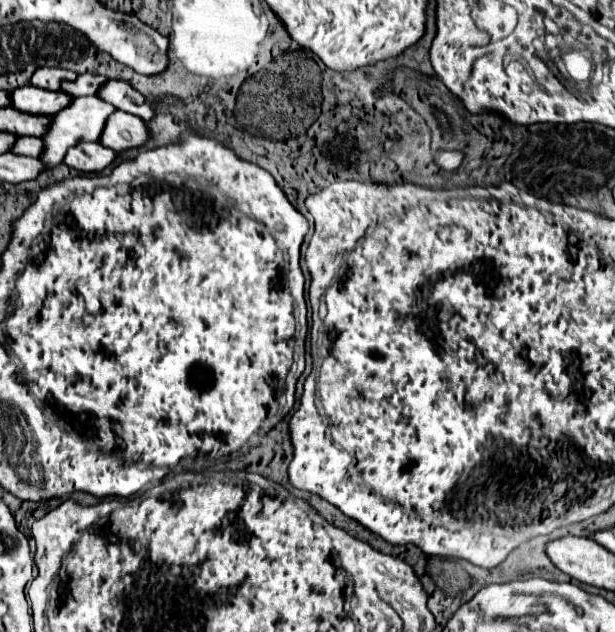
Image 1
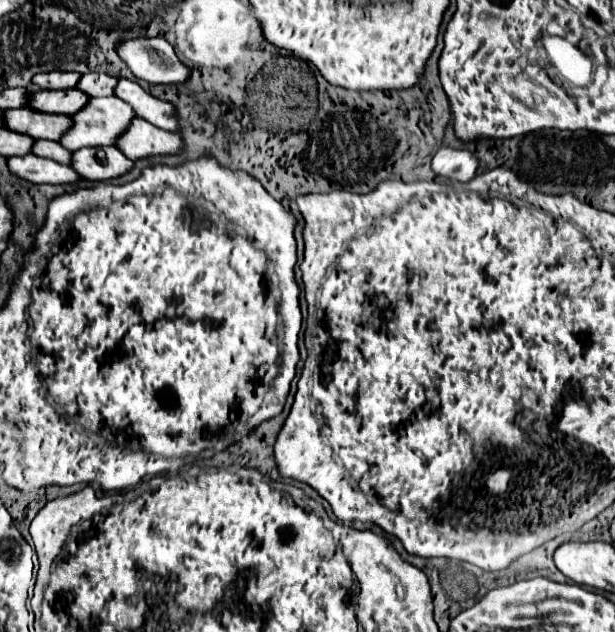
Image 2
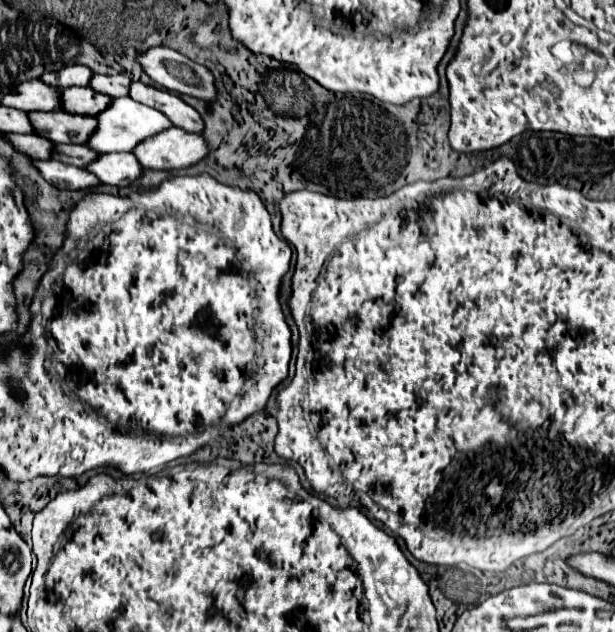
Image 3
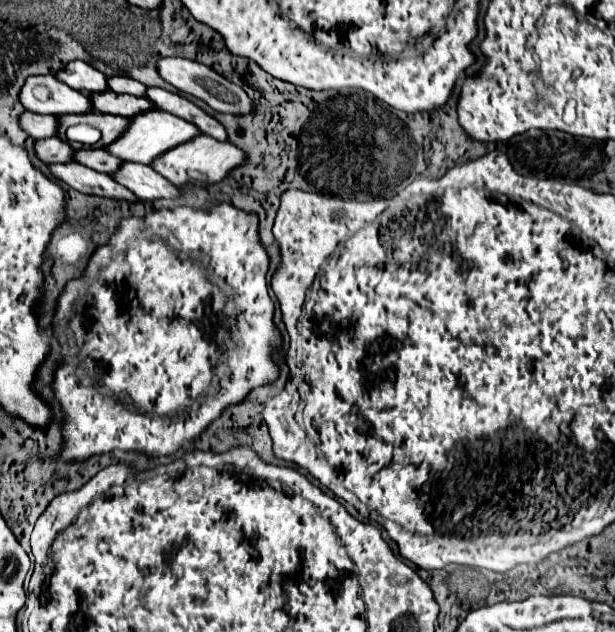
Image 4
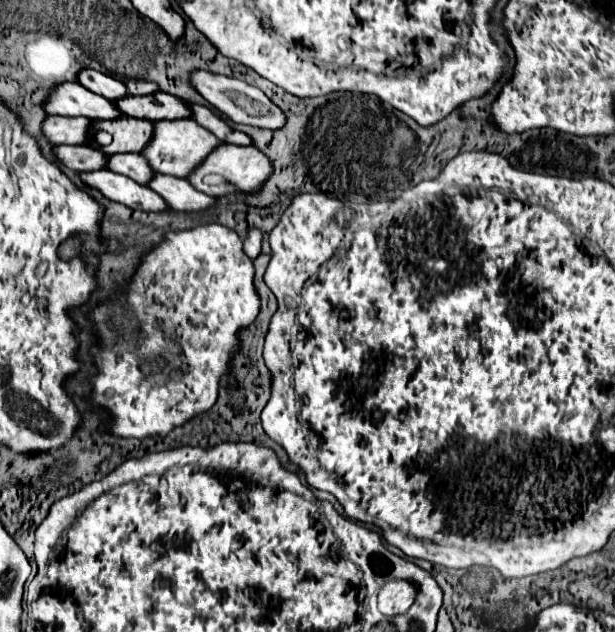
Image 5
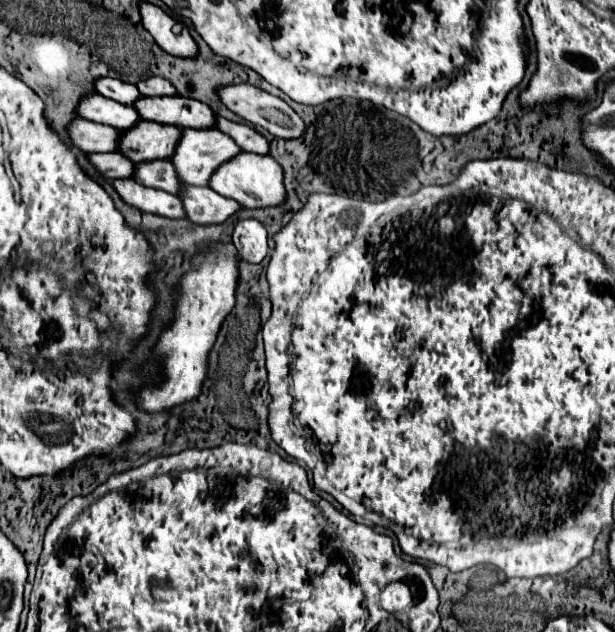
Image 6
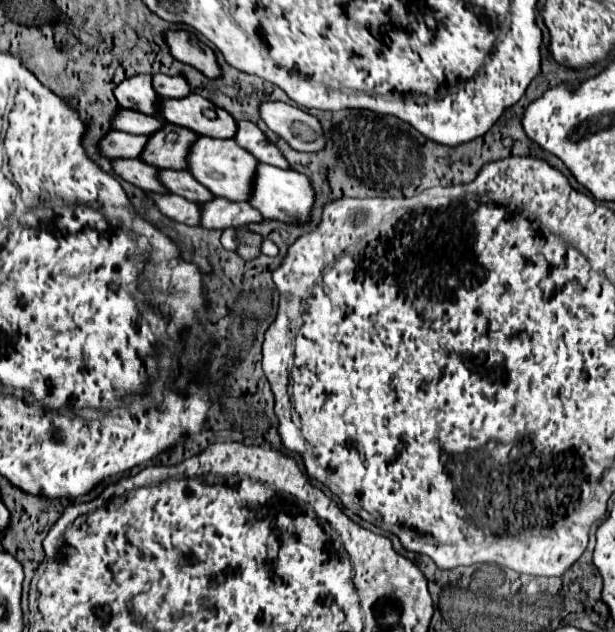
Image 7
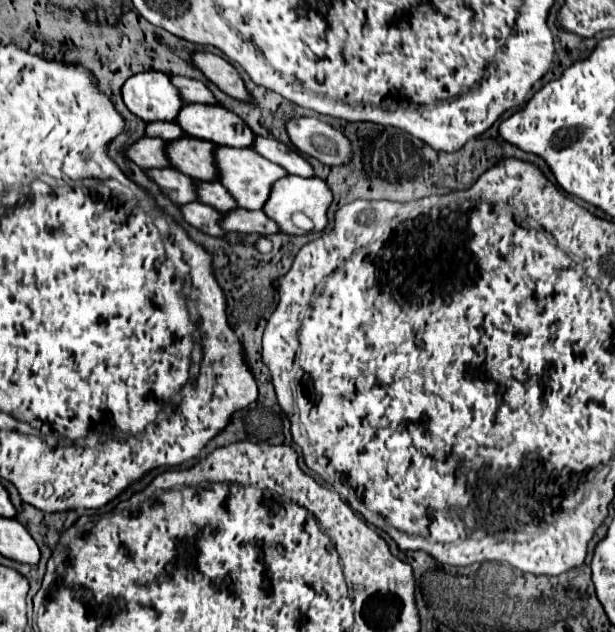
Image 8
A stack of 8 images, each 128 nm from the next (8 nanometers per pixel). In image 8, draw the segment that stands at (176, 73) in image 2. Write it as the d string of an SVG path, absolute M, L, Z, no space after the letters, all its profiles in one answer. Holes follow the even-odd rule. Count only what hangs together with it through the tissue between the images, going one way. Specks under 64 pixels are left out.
M292 118L288 122L292 144L328 166L344 166L352 162L352 144L336 128L318 118Z

